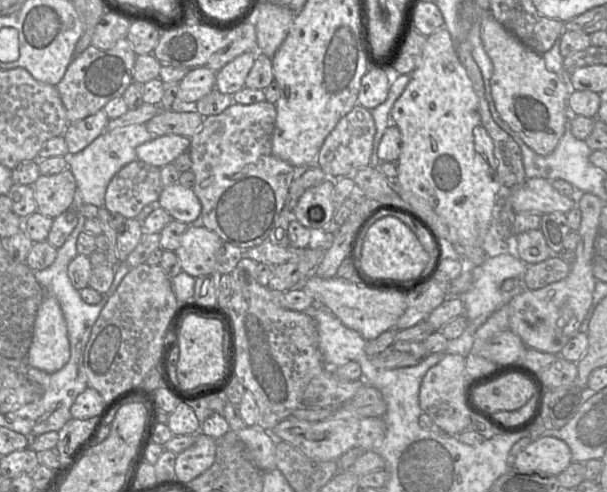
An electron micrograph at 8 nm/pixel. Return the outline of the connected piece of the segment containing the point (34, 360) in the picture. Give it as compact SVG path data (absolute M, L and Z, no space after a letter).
M45 291L37 311L26 361L32 367L52 373L62 368L69 357L67 327L60 304Z

